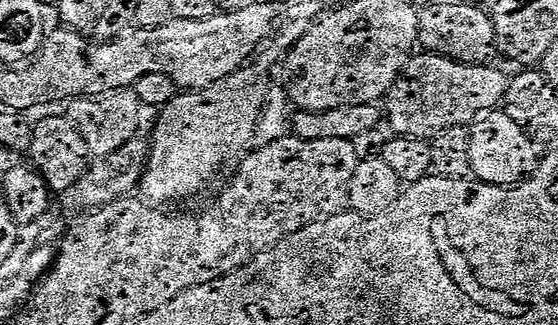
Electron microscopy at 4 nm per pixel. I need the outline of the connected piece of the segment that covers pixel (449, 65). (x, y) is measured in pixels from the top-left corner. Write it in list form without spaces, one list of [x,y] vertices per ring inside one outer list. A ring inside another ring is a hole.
[[[419,53],[408,59],[399,79],[385,96],[385,123],[391,126],[390,134],[400,139],[434,141],[456,129],[467,129],[463,127],[504,102],[504,88],[499,88],[502,73],[487,70],[491,69],[456,63],[430,53]]]

